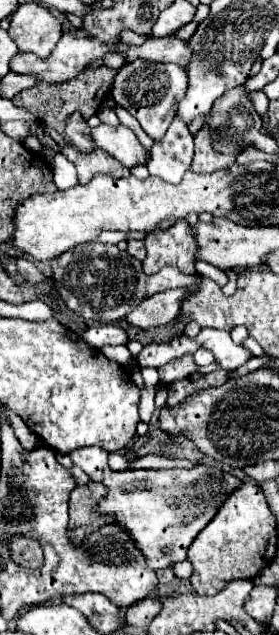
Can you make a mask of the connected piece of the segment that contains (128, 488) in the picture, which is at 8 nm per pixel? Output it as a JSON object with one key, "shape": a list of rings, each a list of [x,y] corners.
{"shape":[[[80,448],[70,454],[74,464],[90,464],[86,470],[92,480],[102,482],[108,494],[94,508],[100,516],[112,516],[112,522],[120,524],[148,562],[148,570],[164,570],[174,562],[184,562],[188,546],[196,534],[214,518],[228,494],[242,482],[218,468],[198,466],[192,470],[122,470],[112,472],[108,468],[108,452],[102,448]]]}

